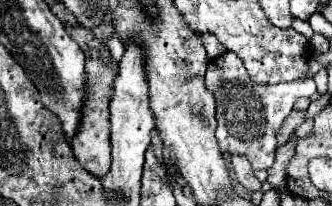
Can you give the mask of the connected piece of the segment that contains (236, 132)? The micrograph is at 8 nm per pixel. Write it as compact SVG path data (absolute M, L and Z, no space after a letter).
M226 51L208 63L206 89L216 97L216 139L224 153L244 155L254 169L270 169L274 163L274 153L278 149L278 129L282 121L290 115L292 105L300 97L312 97L316 93L316 83L312 79L278 83L278 85L254 85L234 51Z

